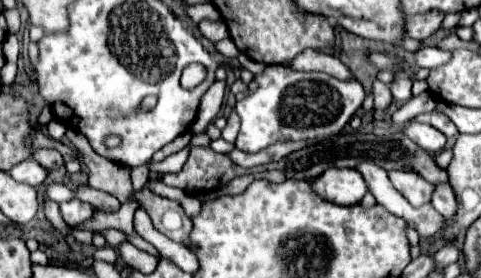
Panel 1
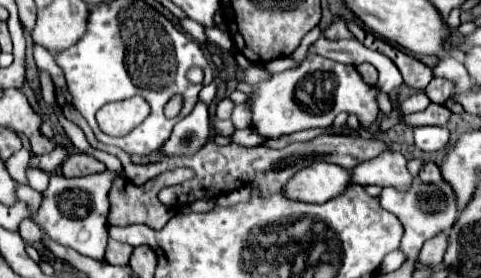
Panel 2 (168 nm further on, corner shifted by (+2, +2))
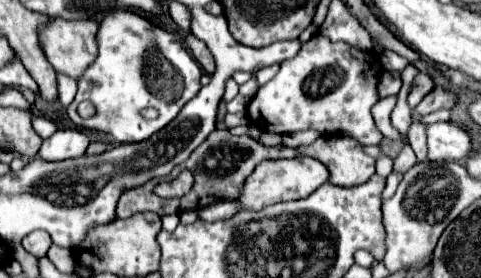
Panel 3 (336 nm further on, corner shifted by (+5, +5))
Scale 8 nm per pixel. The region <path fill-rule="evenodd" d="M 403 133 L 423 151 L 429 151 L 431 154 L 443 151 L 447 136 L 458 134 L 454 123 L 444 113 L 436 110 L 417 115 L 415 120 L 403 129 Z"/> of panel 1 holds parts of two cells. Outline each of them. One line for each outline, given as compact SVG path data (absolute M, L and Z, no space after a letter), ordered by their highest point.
M436 110L417 115L415 120L416 122L427 123L435 127L435 129L438 129L445 136L455 136L455 134L458 134L457 127L454 126L454 123L444 113Z
M416 120L409 122L403 129L403 133L413 143L417 143L423 151L429 151L431 154L438 154L443 151L447 142L447 136L443 135L438 129L427 123L416 122Z

